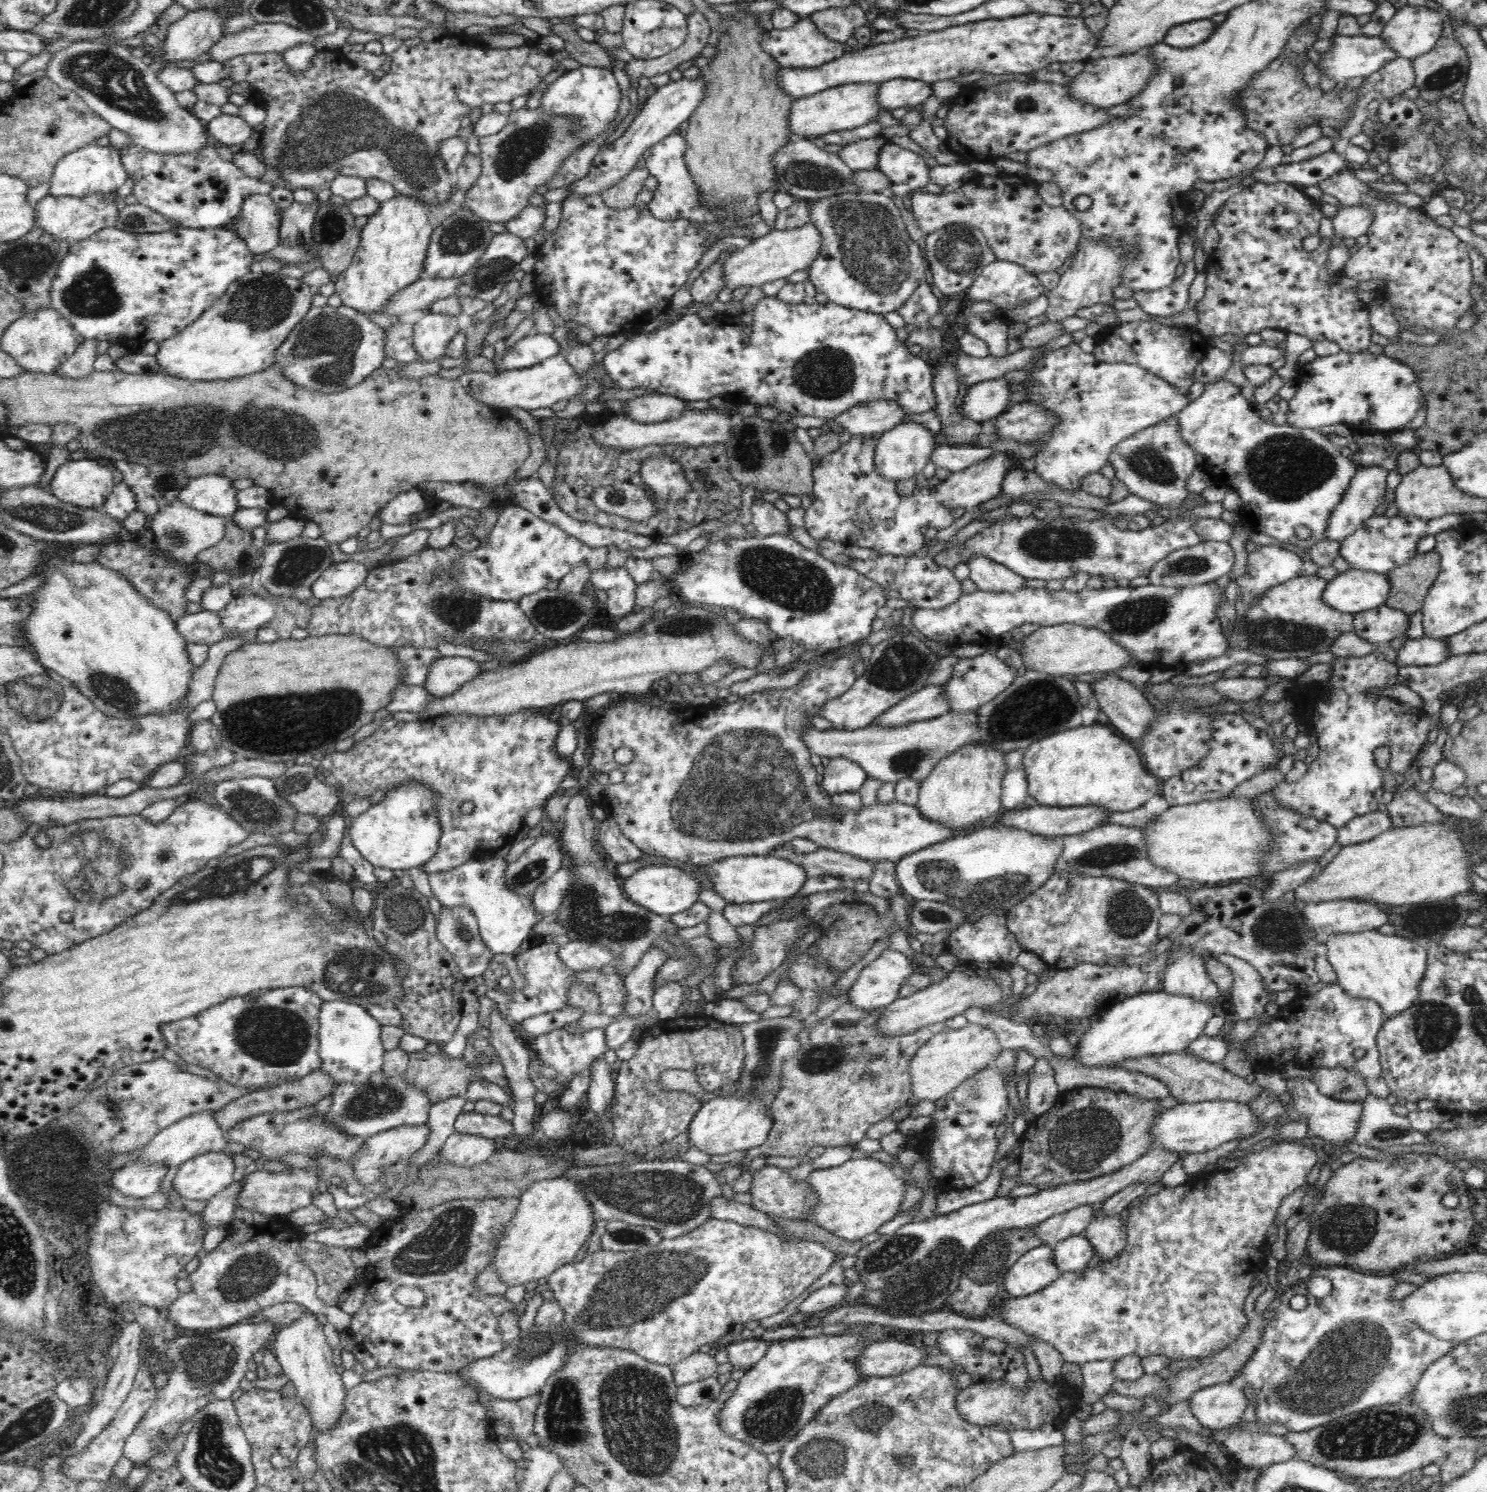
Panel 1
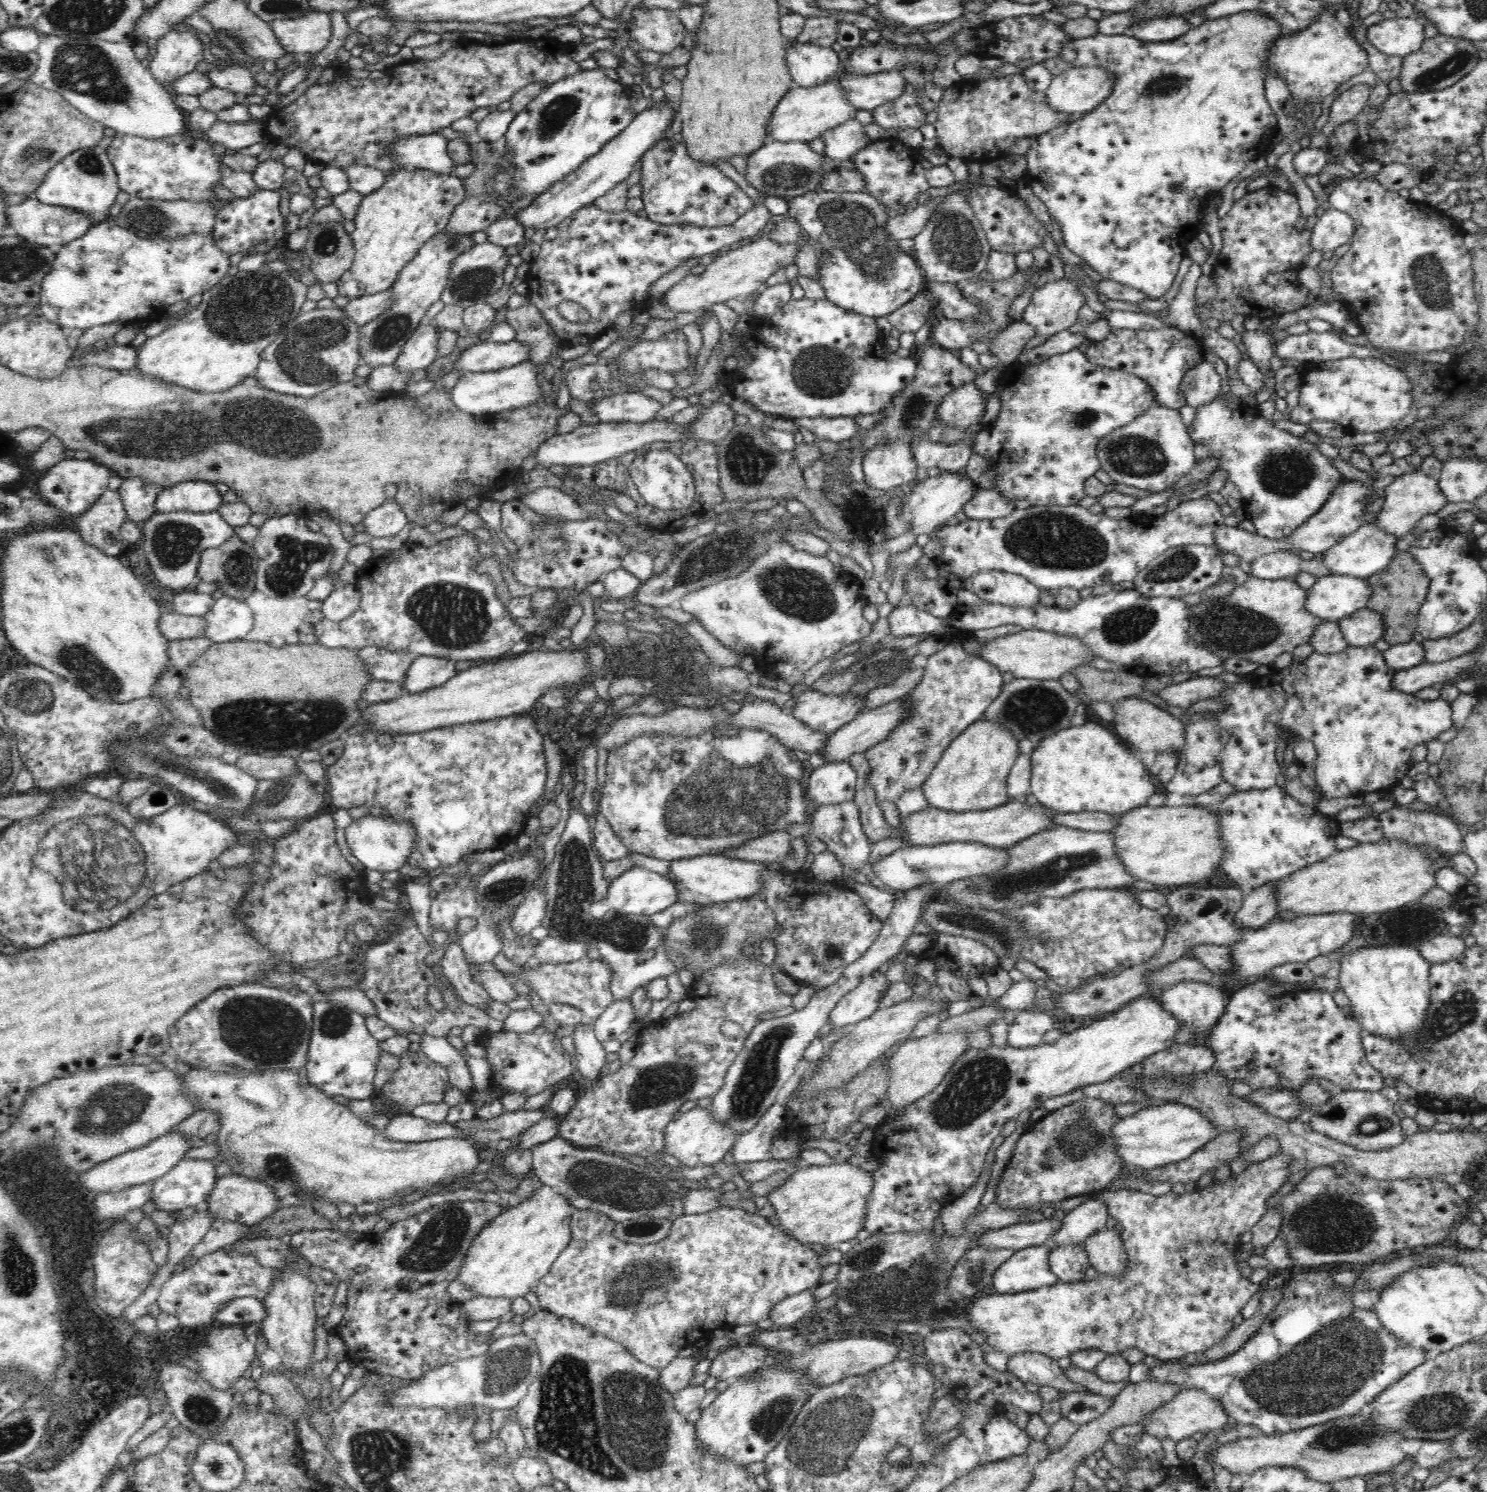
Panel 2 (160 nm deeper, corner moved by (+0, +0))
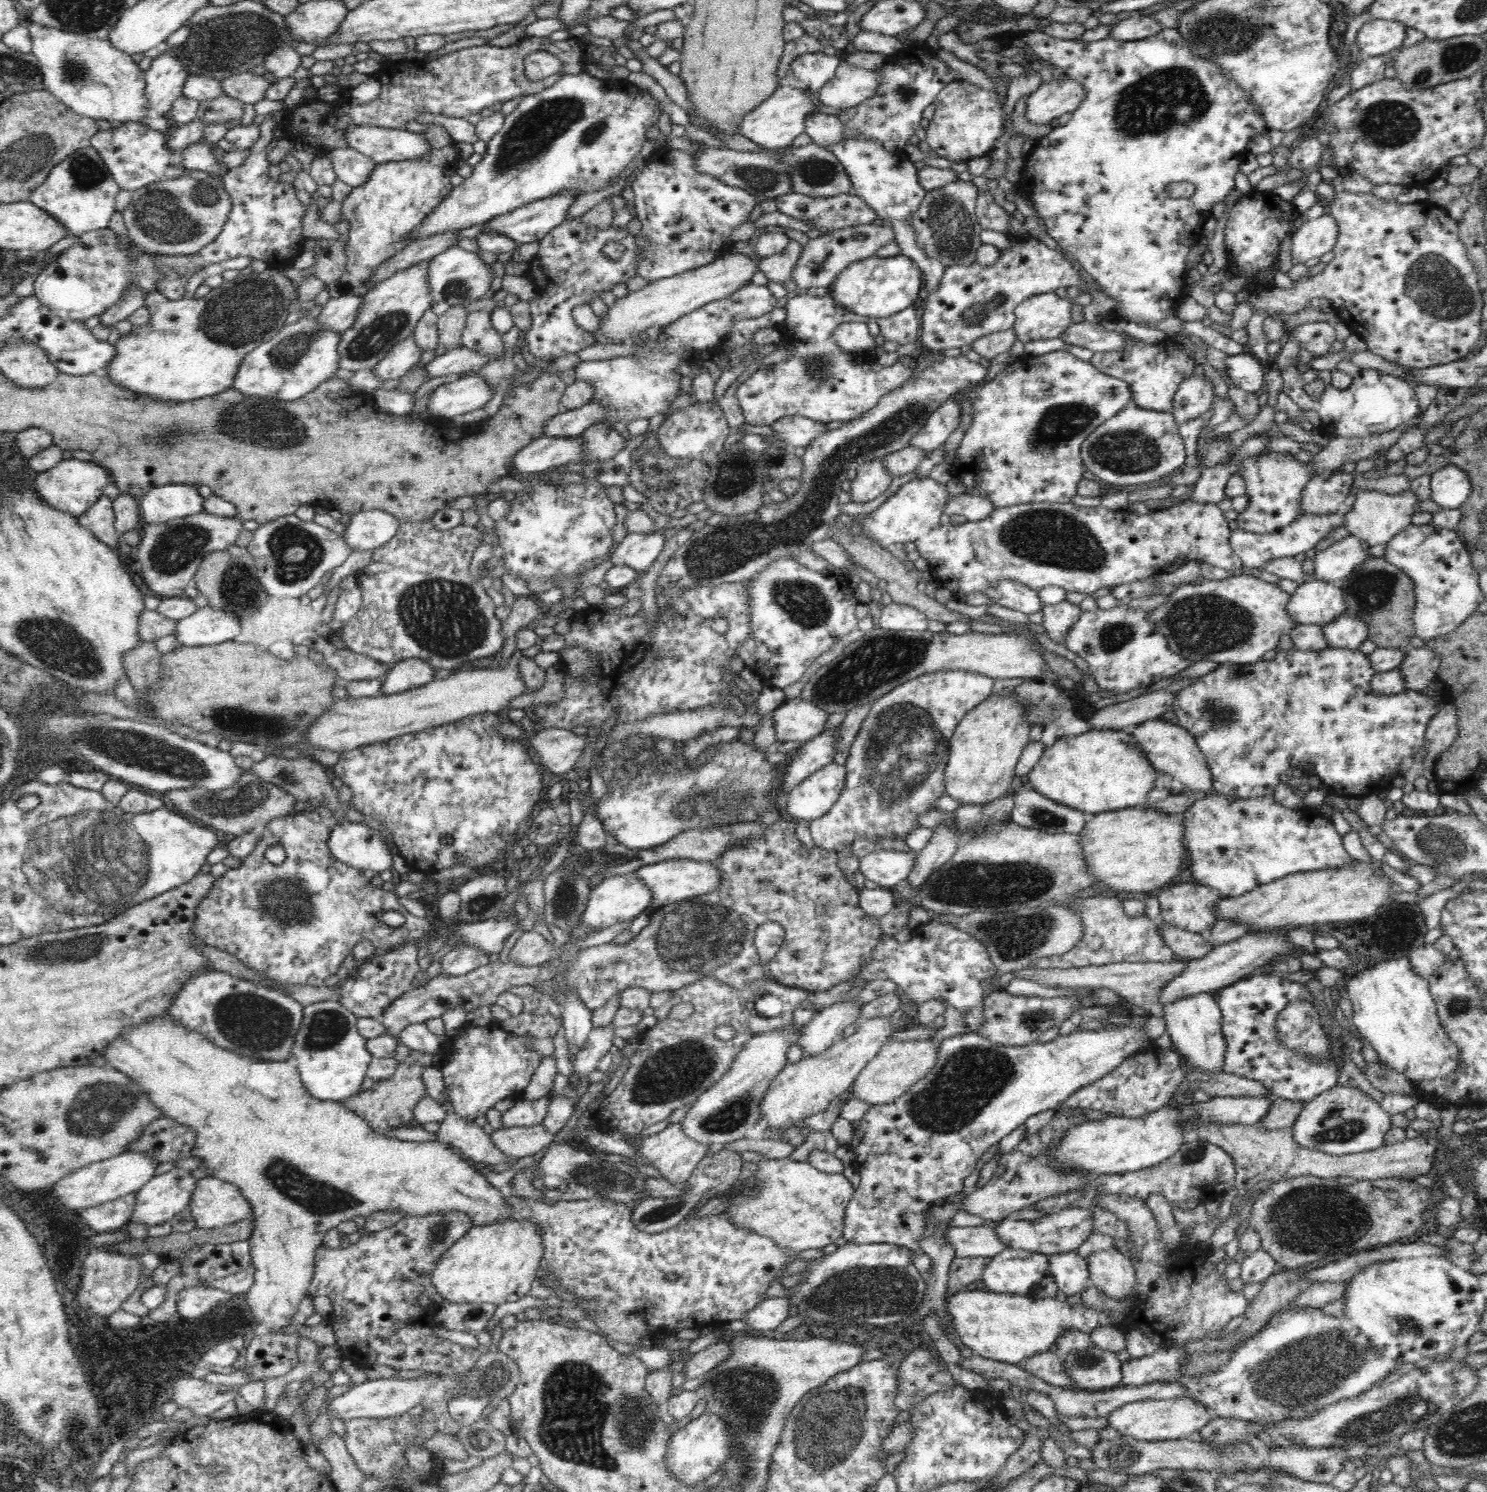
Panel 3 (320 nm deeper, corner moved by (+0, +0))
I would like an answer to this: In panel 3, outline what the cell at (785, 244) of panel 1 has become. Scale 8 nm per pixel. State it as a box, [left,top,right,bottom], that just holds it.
[598,254,761,343]

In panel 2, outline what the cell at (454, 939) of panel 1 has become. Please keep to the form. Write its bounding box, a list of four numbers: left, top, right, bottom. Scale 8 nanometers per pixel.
[470,963,518,1005]

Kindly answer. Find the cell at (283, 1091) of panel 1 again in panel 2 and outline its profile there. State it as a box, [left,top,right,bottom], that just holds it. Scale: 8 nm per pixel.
[170,1110,220,1148]

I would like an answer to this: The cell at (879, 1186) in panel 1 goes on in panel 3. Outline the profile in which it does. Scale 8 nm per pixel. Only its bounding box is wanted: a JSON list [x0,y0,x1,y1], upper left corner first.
[724,1157,855,1252]

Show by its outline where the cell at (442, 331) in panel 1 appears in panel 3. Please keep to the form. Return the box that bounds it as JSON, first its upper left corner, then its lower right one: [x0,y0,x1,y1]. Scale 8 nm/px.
[371,335,424,380]

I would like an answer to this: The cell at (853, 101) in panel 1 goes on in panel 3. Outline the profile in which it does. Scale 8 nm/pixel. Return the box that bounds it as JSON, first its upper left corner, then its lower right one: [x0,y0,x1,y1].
[738,84,819,149]

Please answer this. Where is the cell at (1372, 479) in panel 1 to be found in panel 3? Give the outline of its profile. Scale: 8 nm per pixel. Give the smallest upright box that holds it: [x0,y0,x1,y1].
[1230,509,1346,569]

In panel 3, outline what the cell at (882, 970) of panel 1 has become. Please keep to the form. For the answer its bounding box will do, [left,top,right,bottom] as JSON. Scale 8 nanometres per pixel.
[797,998,861,1057]

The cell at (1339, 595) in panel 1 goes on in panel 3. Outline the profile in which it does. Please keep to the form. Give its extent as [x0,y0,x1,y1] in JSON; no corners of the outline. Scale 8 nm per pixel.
[1288,580,1346,624]

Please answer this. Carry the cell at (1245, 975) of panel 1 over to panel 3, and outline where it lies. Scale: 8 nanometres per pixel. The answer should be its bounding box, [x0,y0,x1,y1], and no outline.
[1159,920,1214,960]

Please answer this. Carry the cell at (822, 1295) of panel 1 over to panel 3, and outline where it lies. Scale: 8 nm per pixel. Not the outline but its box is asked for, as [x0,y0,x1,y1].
[743,1298,789,1334]

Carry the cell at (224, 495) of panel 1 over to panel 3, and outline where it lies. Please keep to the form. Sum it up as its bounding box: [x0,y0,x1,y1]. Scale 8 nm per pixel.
[139,484,204,524]

